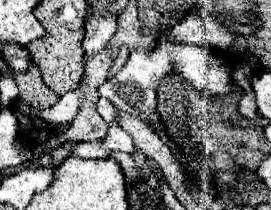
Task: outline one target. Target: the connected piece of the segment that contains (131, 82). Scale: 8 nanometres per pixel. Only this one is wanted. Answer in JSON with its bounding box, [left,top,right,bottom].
[99,42,231,136]

